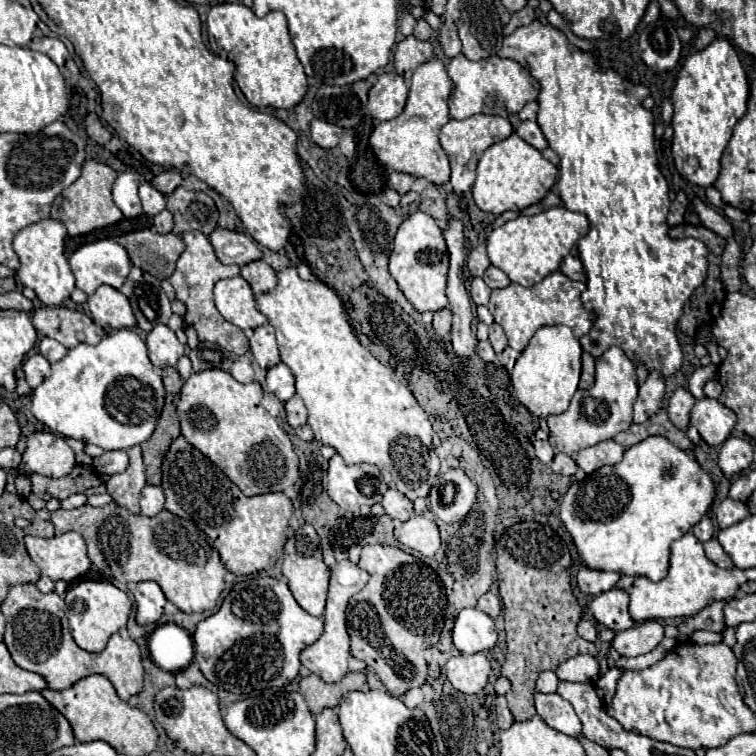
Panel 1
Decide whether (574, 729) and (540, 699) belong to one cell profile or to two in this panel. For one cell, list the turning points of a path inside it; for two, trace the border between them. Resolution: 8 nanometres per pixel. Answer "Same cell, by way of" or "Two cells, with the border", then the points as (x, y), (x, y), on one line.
Same cell, by way of (553, 716)

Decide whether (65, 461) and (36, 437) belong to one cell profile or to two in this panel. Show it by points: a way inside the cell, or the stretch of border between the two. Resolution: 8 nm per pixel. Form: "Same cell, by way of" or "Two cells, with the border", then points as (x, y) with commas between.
Same cell, by way of (37, 450)

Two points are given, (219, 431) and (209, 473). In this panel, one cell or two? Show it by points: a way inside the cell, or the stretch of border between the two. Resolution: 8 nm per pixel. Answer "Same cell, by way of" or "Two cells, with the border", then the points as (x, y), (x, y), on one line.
Two cells, with the border (180, 435), (183, 435), (189, 444), (192, 444), (199, 452), (202, 452), (209, 460), (212, 460), (226, 474), (226, 477), (241, 489), (243, 494)

